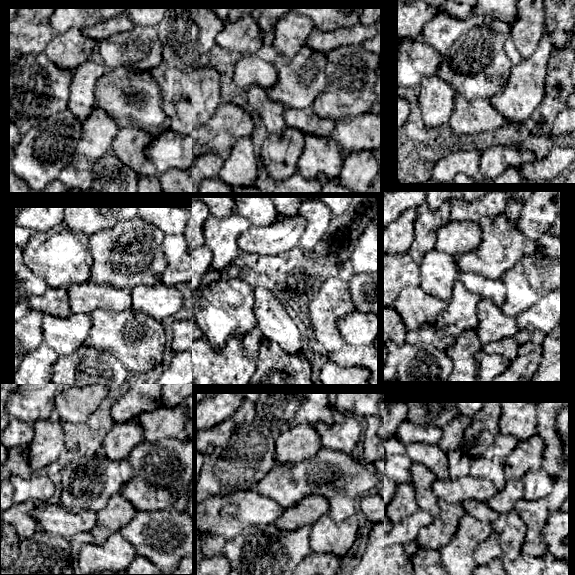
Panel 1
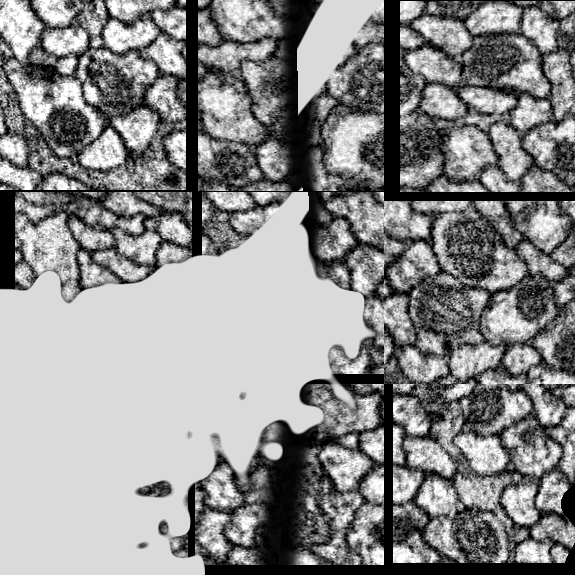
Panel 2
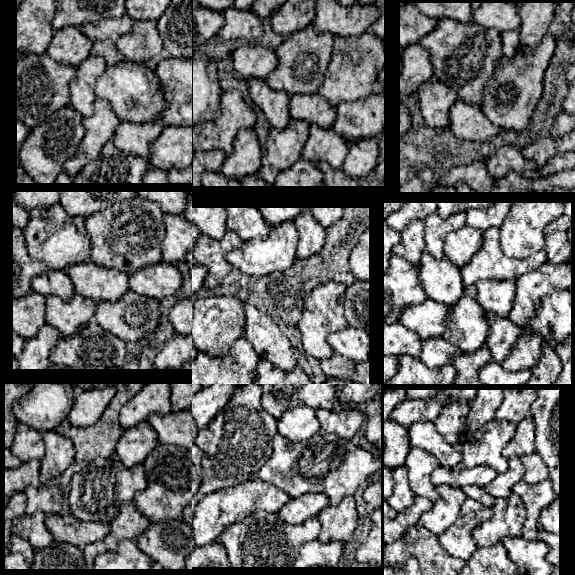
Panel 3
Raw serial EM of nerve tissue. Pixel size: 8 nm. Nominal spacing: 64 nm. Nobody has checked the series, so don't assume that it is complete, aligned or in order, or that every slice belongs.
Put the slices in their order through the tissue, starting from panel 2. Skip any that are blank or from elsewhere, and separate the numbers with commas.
2, 3, 1

